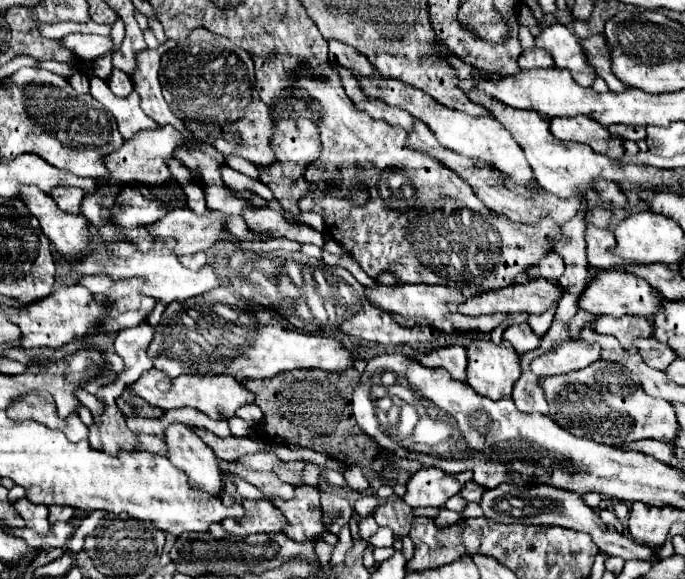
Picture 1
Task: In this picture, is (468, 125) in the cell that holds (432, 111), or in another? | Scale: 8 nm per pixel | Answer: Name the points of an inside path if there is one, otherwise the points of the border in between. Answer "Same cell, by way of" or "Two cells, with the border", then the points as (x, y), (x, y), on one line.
Same cell, by way of (447, 123)

